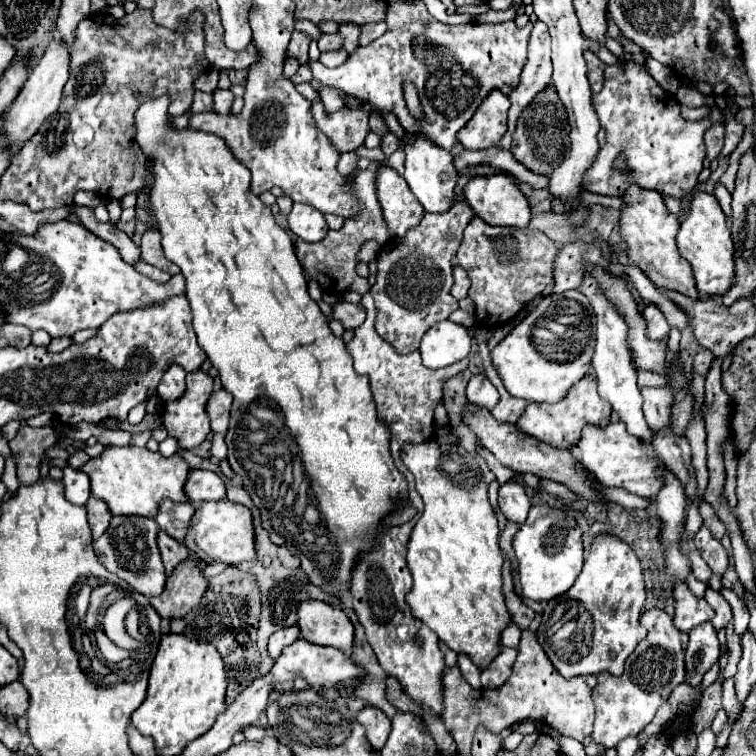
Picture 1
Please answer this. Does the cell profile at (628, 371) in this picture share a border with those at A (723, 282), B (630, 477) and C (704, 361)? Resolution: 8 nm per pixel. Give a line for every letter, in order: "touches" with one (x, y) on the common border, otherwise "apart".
A: apart
B: touches (632, 434)
C: apart

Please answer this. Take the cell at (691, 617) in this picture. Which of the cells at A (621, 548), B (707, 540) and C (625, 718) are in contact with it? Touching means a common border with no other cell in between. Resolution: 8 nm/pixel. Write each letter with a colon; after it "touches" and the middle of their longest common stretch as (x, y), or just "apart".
A: apart
B: apart
C: touches (677, 628)

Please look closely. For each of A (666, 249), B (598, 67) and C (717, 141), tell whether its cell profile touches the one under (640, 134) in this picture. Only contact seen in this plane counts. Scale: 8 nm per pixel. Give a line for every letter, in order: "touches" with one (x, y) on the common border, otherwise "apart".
A: touches (641, 188)
B: touches (601, 88)
C: touches (703, 137)

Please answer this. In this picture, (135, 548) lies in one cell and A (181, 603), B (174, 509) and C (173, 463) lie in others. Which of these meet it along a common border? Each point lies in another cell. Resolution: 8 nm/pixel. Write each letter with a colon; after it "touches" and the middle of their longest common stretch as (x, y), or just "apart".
A: touches (161, 591)
B: touches (156, 523)
C: touches (135, 515)

